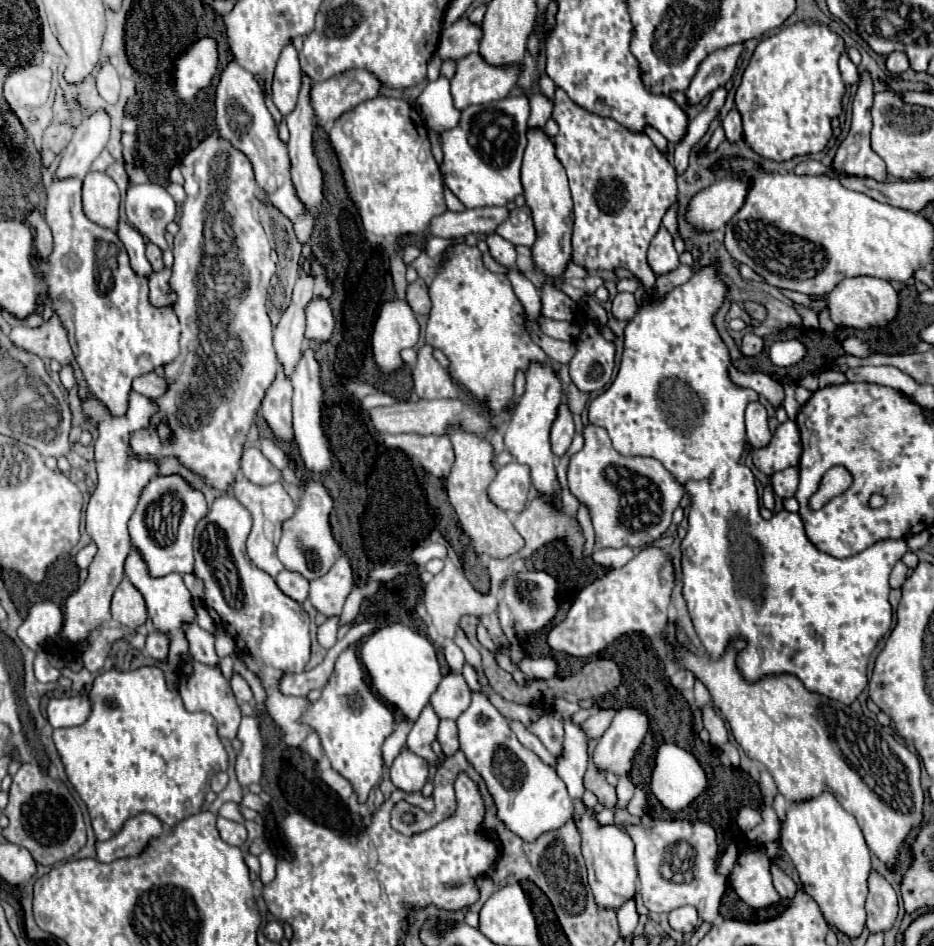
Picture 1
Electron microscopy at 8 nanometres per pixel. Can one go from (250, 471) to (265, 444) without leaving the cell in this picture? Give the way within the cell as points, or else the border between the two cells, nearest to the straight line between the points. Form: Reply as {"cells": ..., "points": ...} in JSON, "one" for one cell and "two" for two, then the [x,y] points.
{"cells":"two","points":[[257,445],[264,454],[264,457],[281,472]]}

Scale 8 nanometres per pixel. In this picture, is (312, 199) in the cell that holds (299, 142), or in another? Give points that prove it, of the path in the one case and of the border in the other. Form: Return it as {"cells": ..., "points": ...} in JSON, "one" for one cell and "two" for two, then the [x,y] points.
{"cells":"one","points":[[304,171]]}

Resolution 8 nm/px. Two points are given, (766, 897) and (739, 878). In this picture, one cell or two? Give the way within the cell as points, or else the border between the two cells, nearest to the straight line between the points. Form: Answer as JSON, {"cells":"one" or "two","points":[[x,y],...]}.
{"cells":"one","points":[[753,899]]}

